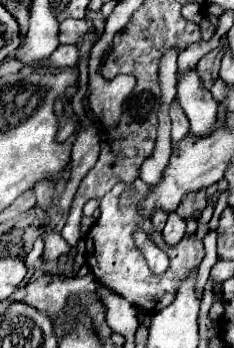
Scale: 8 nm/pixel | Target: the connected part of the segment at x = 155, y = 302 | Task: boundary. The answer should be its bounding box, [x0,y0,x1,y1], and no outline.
[86,182,205,312]

